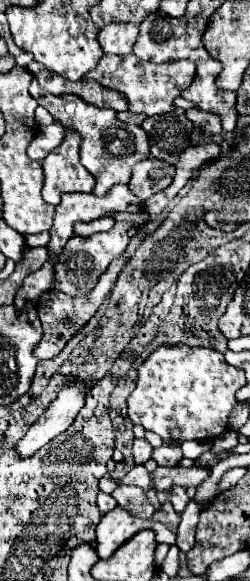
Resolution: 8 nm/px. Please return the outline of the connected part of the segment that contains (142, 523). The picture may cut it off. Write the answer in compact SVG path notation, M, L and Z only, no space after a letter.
M117 506L113 510L109 510L107 514L103 514L99 526L97 526L97 554L99 558L109 558L123 542L127 542L133 534L137 534L139 530L153 530L157 536L157 542L165 542L165 544L175 544L175 534L161 522L147 518L141 520L133 514L129 514L125 508Z

